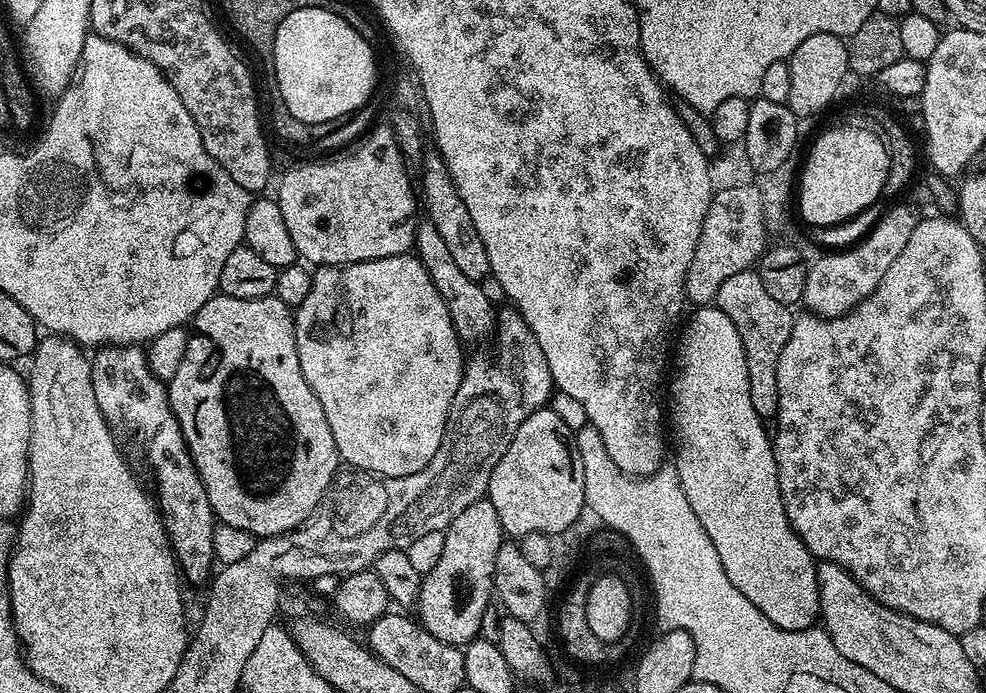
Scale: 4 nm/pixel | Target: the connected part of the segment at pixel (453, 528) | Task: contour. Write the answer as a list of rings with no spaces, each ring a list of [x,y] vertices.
[[[485,498],[470,502],[470,506],[466,506],[466,510],[462,510],[443,533],[442,558],[438,558],[434,570],[423,573],[420,596],[414,608],[420,611],[419,623],[434,634],[434,638],[447,644],[466,646],[480,636],[482,614],[494,596],[494,558],[498,558],[498,550],[506,542],[504,527],[498,522],[494,506]]]

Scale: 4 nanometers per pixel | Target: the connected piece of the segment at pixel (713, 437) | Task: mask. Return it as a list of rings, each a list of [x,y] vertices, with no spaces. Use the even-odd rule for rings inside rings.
[[[715,306],[695,309],[692,321],[679,333],[680,345],[674,348],[674,367],[666,384],[666,408],[670,413],[670,432],[676,435],[674,467],[682,482],[690,510],[698,514],[702,530],[710,534],[718,558],[726,570],[726,578],[734,582],[742,594],[774,626],[782,630],[806,630],[817,623],[820,615],[820,590],[817,559],[788,522],[782,490],[778,482],[778,466],[772,449],[772,436],[750,402],[750,374],[746,372],[746,350],[738,329],[722,310]]]

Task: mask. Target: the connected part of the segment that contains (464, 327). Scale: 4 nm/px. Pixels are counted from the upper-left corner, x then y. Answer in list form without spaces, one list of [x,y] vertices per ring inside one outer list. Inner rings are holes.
[[[427,222],[417,223],[415,255],[420,257],[422,266],[426,266],[426,272],[430,274],[430,280],[434,286],[438,286],[438,294],[442,294],[442,302],[446,302],[446,310],[450,310],[450,322],[454,322],[454,330],[458,338],[465,344],[476,344],[493,335],[496,323],[496,312],[492,308],[492,300],[484,293],[483,283],[466,278],[462,270],[454,262],[450,250],[446,250],[446,242],[438,235],[438,230]]]

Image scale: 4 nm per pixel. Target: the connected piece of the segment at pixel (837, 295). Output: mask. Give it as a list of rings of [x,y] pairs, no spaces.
[[[900,204],[886,214],[881,213],[875,226],[859,244],[822,254],[824,256],[809,265],[803,305],[807,305],[811,313],[828,319],[840,316],[860,304],[874,292],[891,263],[902,254],[919,221],[920,214],[906,204]]]

